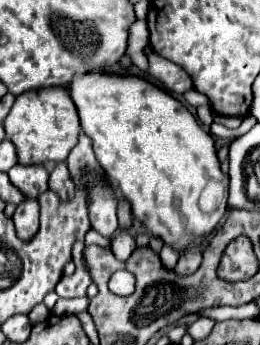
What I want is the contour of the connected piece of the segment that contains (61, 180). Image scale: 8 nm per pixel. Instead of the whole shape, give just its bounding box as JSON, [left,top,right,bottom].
[48,163,74,201]

